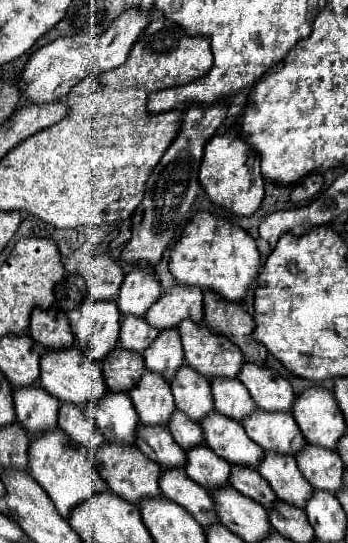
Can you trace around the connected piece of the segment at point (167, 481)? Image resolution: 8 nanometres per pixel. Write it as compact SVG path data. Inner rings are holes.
M170 469L170 473L162 473L162 495L182 505L202 527L218 521L210 495L202 489L202 485L190 481L184 469Z

